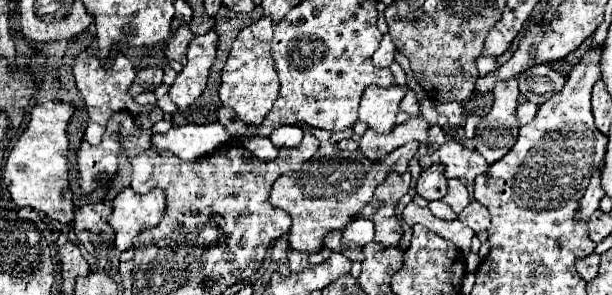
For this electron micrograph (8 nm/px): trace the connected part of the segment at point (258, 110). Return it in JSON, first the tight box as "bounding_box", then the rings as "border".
{"bounding_box":[220,16,280,126],"border":[[[262,16],[258,22],[242,28],[232,44],[230,56],[226,60],[226,66],[222,68],[222,82],[220,82],[220,100],[226,106],[232,106],[238,118],[244,124],[260,126],[268,114],[268,108],[272,108],[280,82],[274,68],[274,60],[270,54],[270,42],[272,42],[272,22],[268,16]]]}

